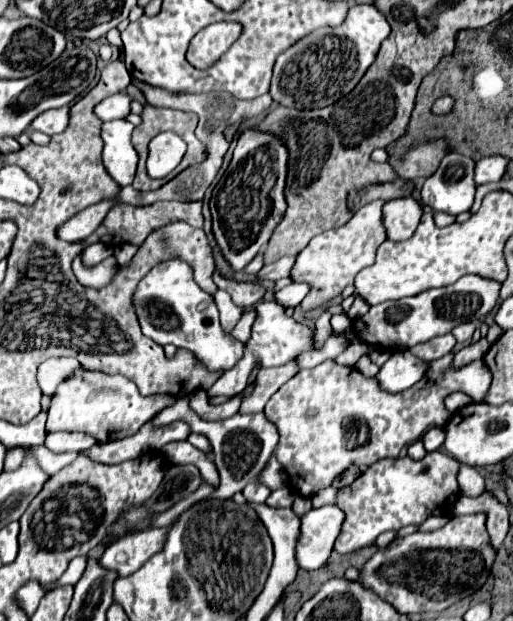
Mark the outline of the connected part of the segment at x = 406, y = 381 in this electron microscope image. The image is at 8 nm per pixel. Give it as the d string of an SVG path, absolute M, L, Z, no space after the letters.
M395 351L381 367L377 379L385 391L399 393L413 387L427 371L427 363L415 357L411 351Z

